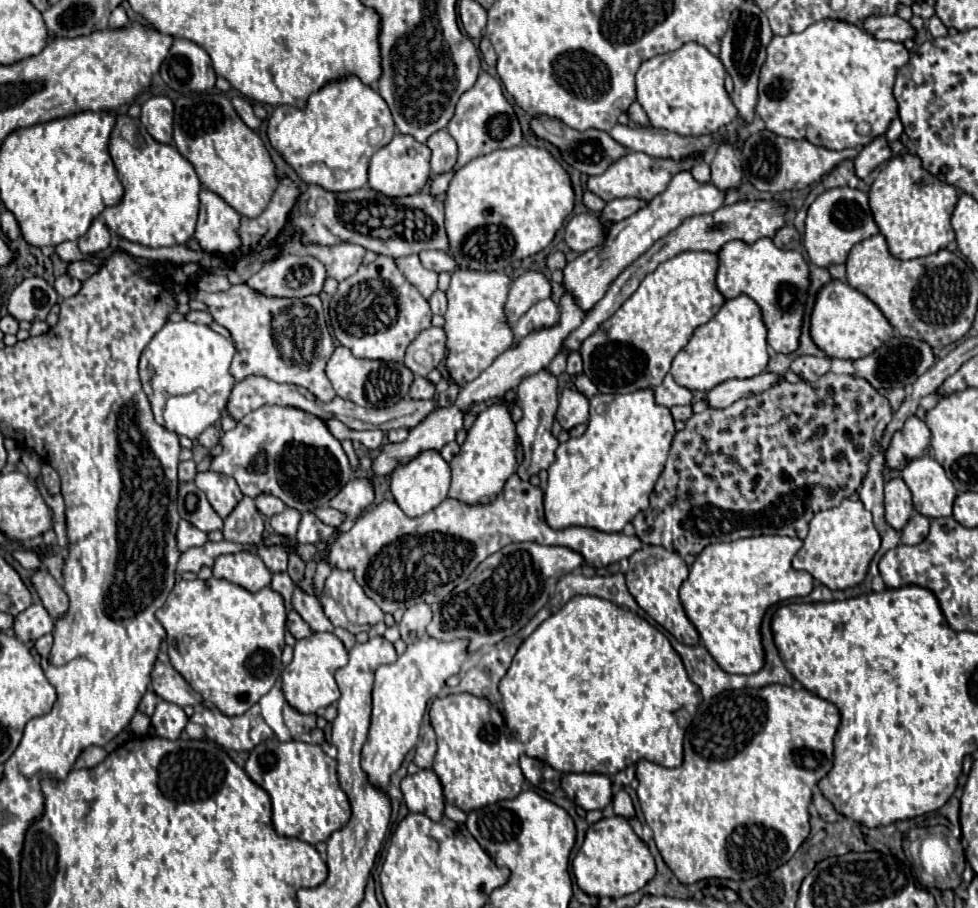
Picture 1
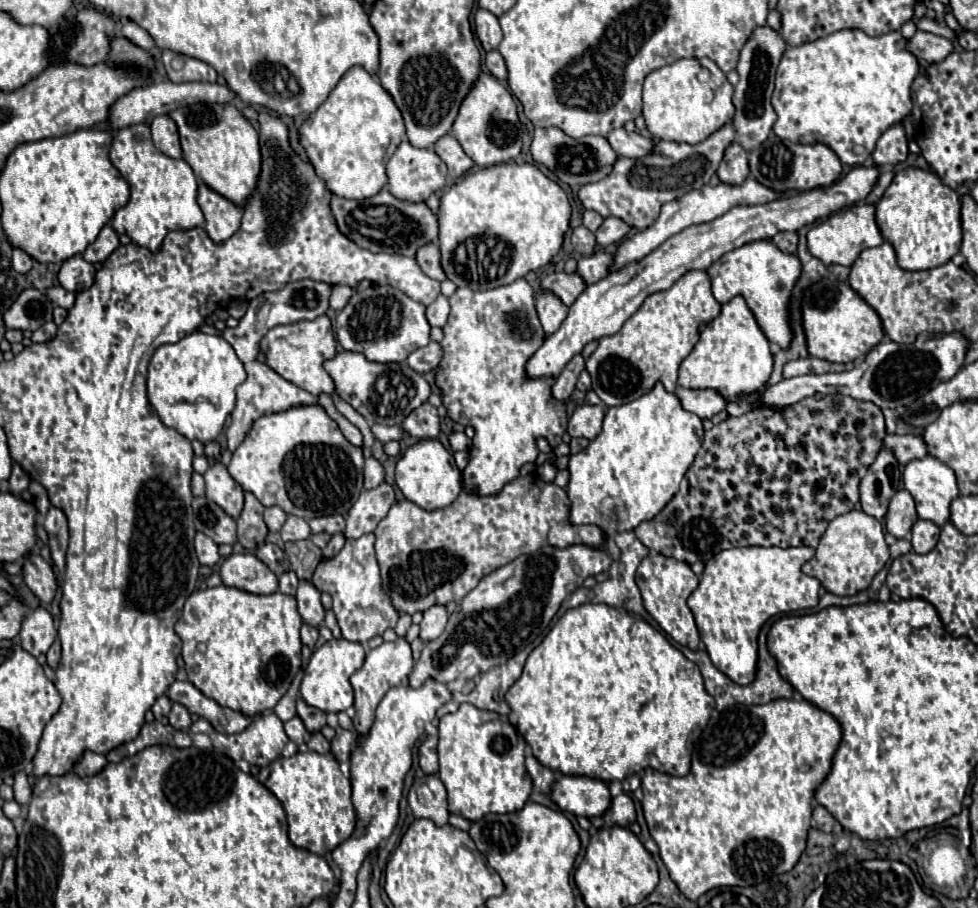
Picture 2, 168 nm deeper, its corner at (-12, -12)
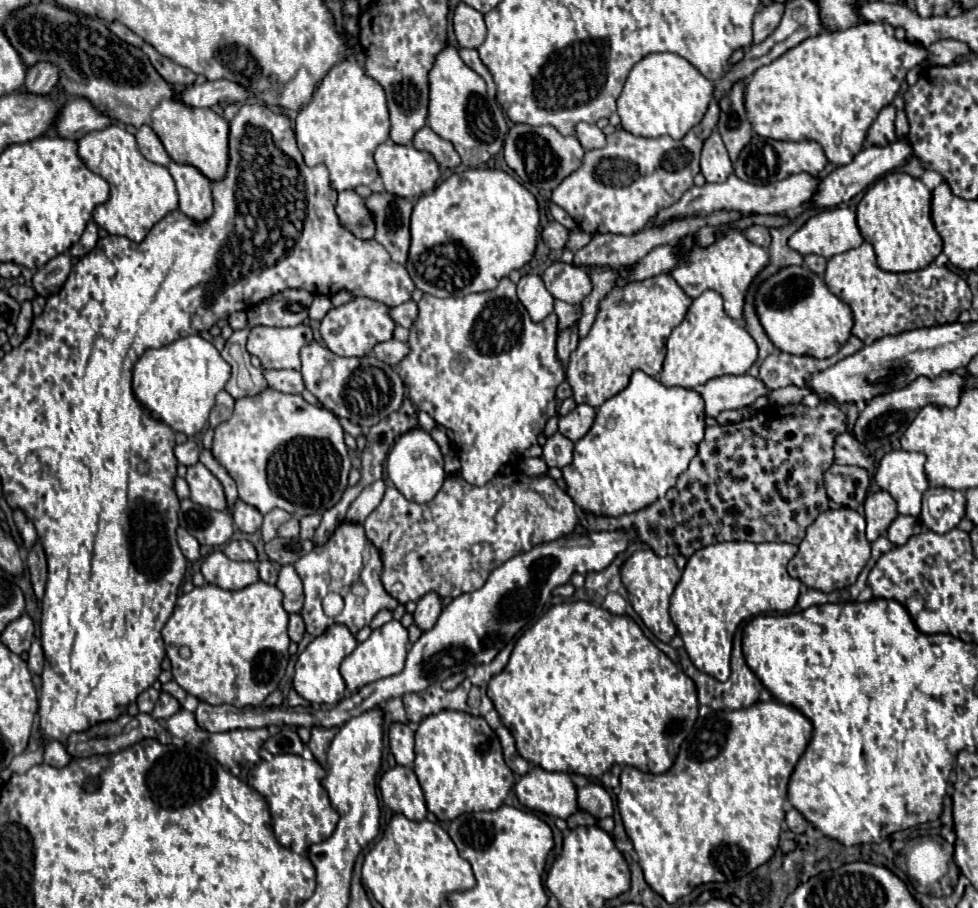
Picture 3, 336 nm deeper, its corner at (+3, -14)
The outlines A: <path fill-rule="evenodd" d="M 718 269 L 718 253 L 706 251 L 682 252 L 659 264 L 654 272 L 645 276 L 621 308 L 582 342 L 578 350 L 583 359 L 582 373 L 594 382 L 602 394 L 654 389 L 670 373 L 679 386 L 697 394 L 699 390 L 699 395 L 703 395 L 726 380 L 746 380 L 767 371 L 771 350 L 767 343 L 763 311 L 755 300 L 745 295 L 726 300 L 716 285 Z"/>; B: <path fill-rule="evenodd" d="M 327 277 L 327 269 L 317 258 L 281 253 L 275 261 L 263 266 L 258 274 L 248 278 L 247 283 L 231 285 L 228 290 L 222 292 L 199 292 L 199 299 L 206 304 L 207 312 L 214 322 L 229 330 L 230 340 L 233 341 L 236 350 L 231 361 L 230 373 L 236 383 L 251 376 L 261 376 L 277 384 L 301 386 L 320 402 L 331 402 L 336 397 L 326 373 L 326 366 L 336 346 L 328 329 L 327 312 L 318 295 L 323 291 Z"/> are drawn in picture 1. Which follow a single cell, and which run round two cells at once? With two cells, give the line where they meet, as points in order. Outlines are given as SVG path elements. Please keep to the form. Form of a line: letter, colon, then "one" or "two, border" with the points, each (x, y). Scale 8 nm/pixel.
A: two, border (726, 300), (706, 322), (692, 333), (686, 344), (674, 356), (669, 368), (670, 372)
B: two, border (246, 284), (267, 296), (300, 297), (309, 294), (317, 295)

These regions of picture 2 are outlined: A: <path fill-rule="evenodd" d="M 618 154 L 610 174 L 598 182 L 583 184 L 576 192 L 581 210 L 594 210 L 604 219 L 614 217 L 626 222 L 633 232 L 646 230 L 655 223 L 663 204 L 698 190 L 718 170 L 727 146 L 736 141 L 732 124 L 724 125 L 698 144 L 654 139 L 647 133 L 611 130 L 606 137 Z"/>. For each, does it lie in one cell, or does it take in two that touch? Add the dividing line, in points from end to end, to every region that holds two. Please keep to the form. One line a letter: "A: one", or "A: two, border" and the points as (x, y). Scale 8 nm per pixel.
A: two, border (654, 139), (653, 148), (649, 153), (641, 157), (618, 157)

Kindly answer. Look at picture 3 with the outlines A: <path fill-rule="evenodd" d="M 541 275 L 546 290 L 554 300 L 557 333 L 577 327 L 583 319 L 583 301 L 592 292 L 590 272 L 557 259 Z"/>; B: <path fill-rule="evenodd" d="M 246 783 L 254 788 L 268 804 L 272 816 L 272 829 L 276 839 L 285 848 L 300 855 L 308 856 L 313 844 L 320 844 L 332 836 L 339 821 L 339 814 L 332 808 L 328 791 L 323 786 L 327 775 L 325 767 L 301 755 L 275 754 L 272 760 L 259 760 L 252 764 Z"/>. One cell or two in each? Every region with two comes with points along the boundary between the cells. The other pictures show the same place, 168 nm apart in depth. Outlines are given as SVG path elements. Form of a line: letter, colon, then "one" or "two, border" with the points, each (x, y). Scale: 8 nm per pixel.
A: two, border (555, 299), (568, 302), (581, 304)
B: one

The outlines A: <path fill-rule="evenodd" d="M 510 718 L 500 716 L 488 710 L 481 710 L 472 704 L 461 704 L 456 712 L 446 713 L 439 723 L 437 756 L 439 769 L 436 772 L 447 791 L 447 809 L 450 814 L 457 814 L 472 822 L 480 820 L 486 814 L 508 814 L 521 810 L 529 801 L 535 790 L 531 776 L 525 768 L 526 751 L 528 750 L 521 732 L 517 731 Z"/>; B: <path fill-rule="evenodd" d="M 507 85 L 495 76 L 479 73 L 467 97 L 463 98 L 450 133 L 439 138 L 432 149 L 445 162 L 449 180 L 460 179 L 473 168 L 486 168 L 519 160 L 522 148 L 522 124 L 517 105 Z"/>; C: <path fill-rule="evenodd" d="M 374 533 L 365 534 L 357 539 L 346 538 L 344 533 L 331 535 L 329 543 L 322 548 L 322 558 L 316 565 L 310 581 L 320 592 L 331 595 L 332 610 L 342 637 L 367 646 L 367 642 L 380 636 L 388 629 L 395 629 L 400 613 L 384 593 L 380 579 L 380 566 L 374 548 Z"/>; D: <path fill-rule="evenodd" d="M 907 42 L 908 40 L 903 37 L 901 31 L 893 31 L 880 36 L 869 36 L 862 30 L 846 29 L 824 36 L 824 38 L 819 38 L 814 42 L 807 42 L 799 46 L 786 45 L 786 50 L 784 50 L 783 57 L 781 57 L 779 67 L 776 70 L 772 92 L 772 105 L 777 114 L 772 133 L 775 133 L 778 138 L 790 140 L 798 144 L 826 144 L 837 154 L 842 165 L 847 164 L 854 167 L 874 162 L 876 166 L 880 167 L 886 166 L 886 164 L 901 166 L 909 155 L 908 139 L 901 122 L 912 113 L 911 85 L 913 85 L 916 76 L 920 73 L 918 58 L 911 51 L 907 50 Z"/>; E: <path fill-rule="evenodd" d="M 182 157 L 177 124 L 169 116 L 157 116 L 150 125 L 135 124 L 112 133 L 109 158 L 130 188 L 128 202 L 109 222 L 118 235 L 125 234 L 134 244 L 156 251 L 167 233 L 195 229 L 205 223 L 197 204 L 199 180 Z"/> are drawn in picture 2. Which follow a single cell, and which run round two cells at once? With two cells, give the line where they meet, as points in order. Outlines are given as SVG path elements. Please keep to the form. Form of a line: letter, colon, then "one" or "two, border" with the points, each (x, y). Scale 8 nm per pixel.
A: one
B: two, border (450, 133), (470, 157), (475, 167)
C: two, border (346, 538), (336, 553), (331, 557), (323, 557)
D: two, border (900, 123), (891, 125), (876, 140), (870, 157), (871, 161)
E: two, border (150, 125), (149, 131), (152, 143), (166, 155), (181, 159)

